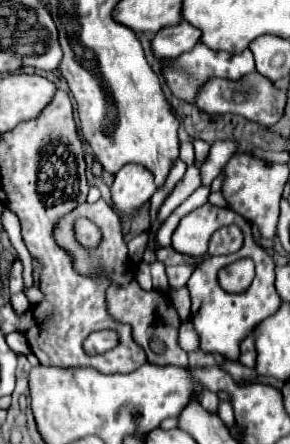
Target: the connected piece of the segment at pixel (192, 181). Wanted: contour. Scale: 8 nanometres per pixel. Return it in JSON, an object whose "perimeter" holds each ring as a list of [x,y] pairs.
{"perimeter":[[[188,165],[184,177],[176,183],[174,191],[166,197],[164,205],[160,207],[160,211],[158,211],[158,221],[166,219],[166,217],[168,217],[182,201],[186,201],[186,197],[188,197],[196,187],[200,187],[200,185],[202,185],[202,183],[200,183],[200,169],[198,169],[196,165]]]}

